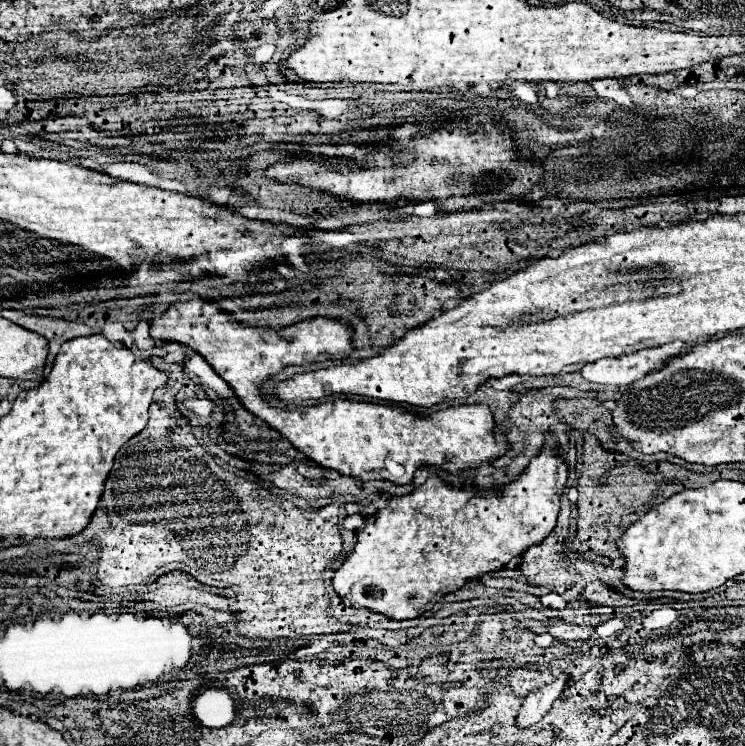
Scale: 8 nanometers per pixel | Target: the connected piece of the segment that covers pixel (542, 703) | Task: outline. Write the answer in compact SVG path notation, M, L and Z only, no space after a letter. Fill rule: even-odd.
M560 673L554 677L552 683L546 683L542 687L530 691L522 701L522 709L518 713L518 725L528 727L528 725L540 721L544 717L544 713L548 713L548 709L552 707L554 699L562 693L566 681L568 681L568 673Z

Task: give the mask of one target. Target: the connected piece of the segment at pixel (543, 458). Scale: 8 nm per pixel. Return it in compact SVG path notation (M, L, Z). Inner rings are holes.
M546 433L540 453L532 457L528 467L504 487L478 491L472 487L472 491L466 491L450 487L440 477L432 475L412 493L390 497L386 507L366 519L352 555L332 577L334 591L350 607L364 607L390 619L420 617L446 593L460 589L466 579L478 579L488 571L500 569L512 557L522 555L528 547L540 543L556 527L566 477L568 463L558 455L558 439L554 433Z

